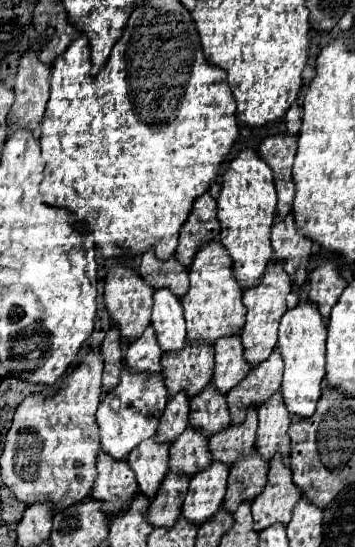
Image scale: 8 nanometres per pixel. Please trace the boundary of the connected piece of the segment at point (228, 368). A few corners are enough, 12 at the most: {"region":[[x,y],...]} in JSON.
{"region":[[241,339],[215,345],[213,385],[229,393],[249,373]]}

